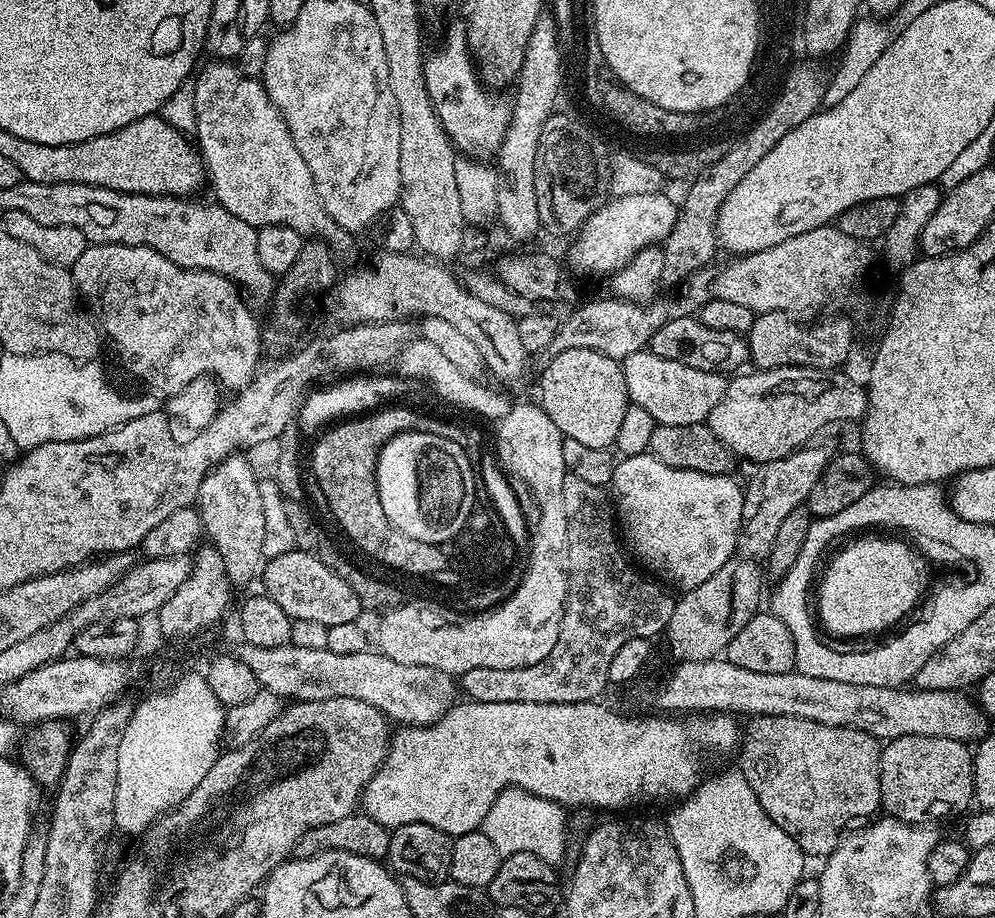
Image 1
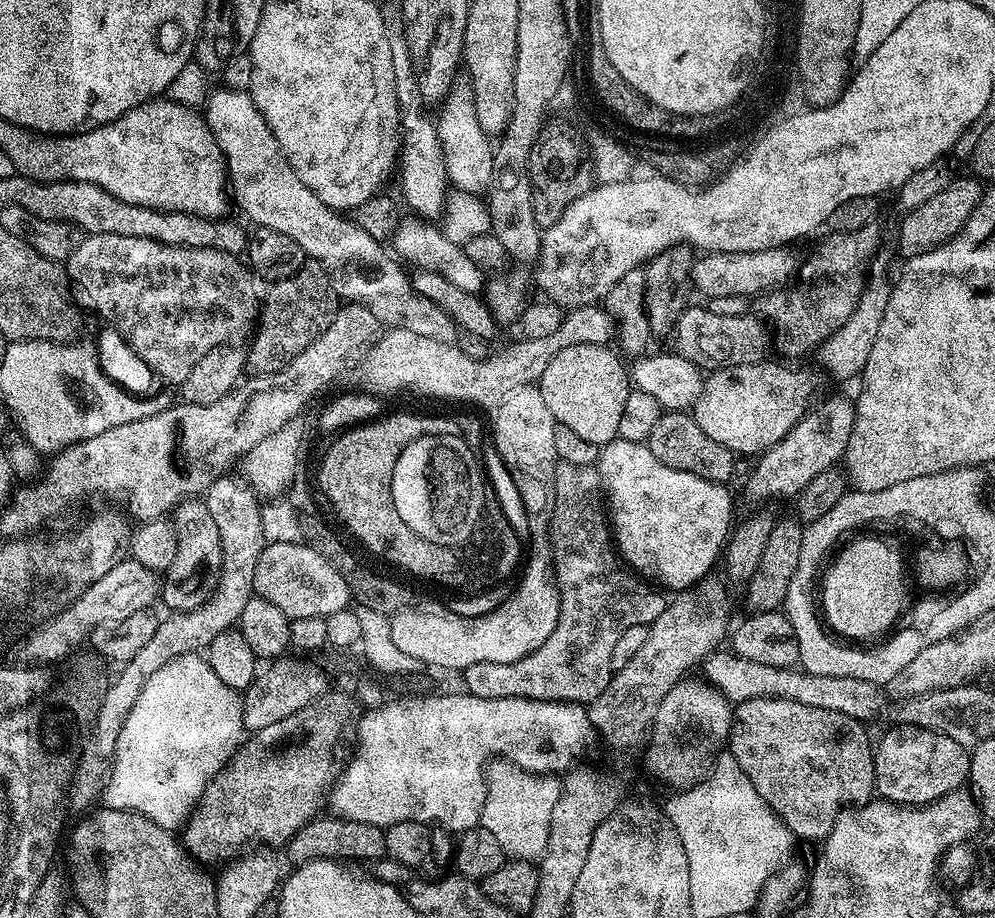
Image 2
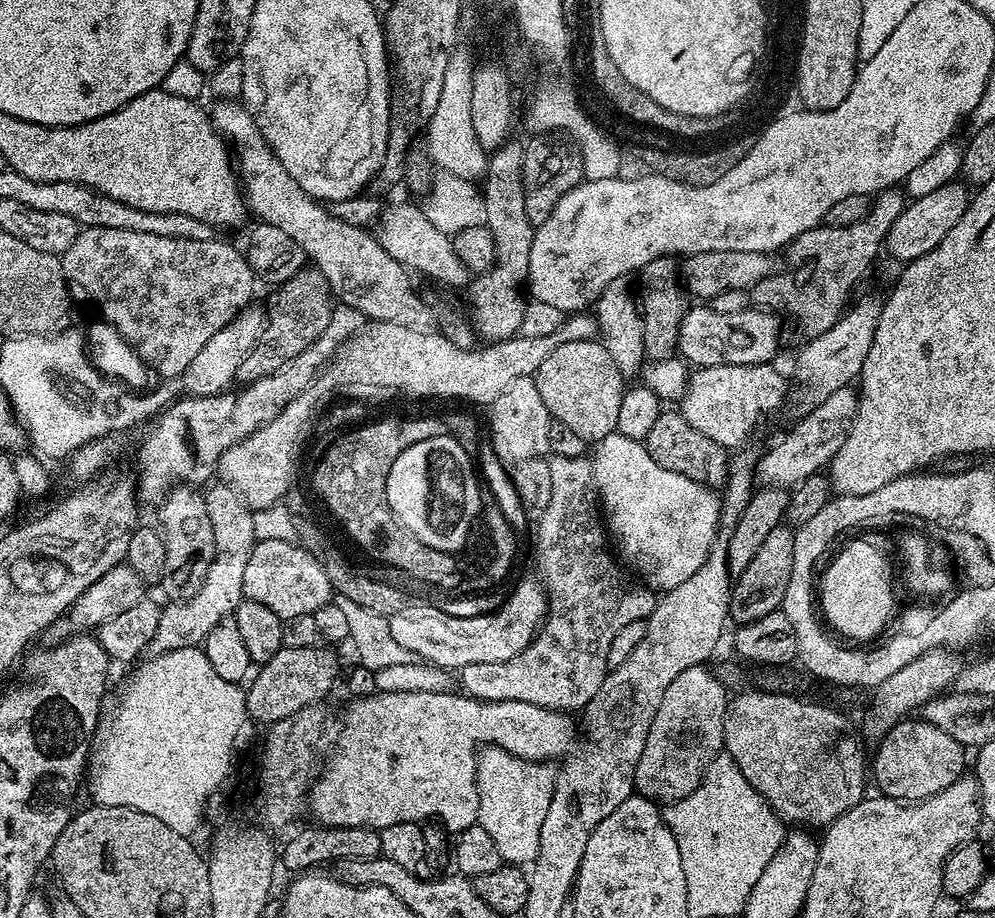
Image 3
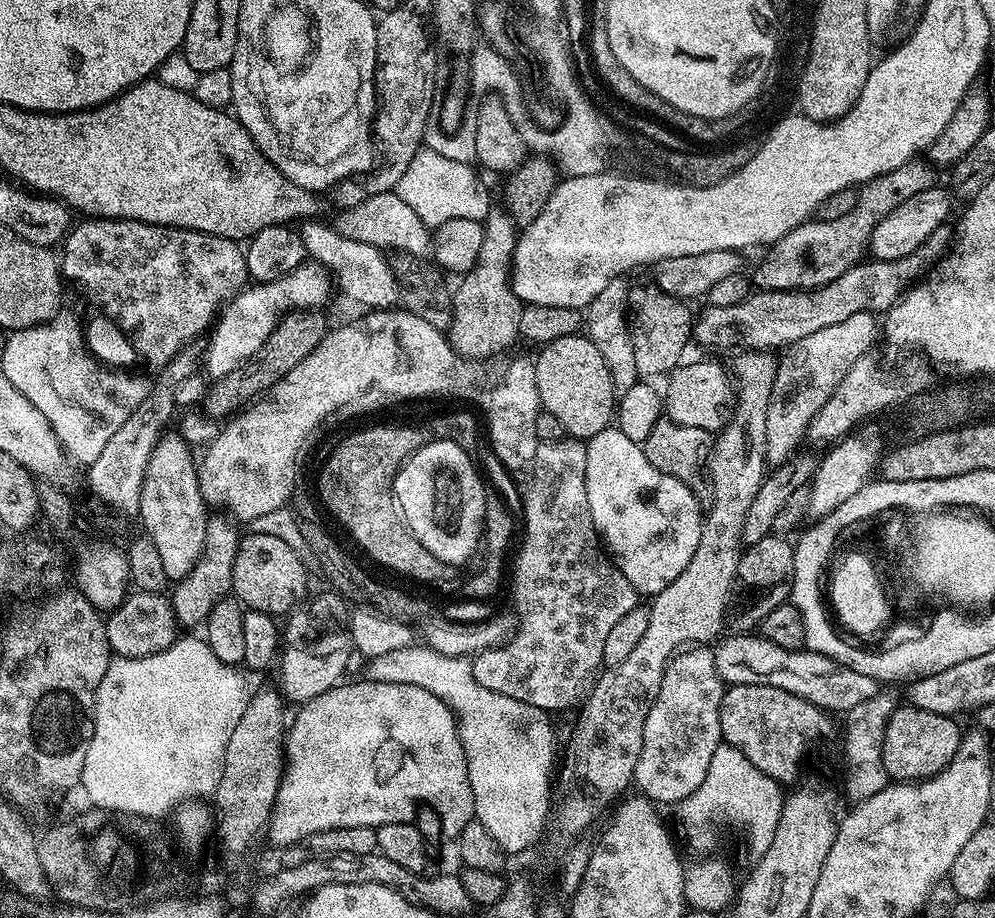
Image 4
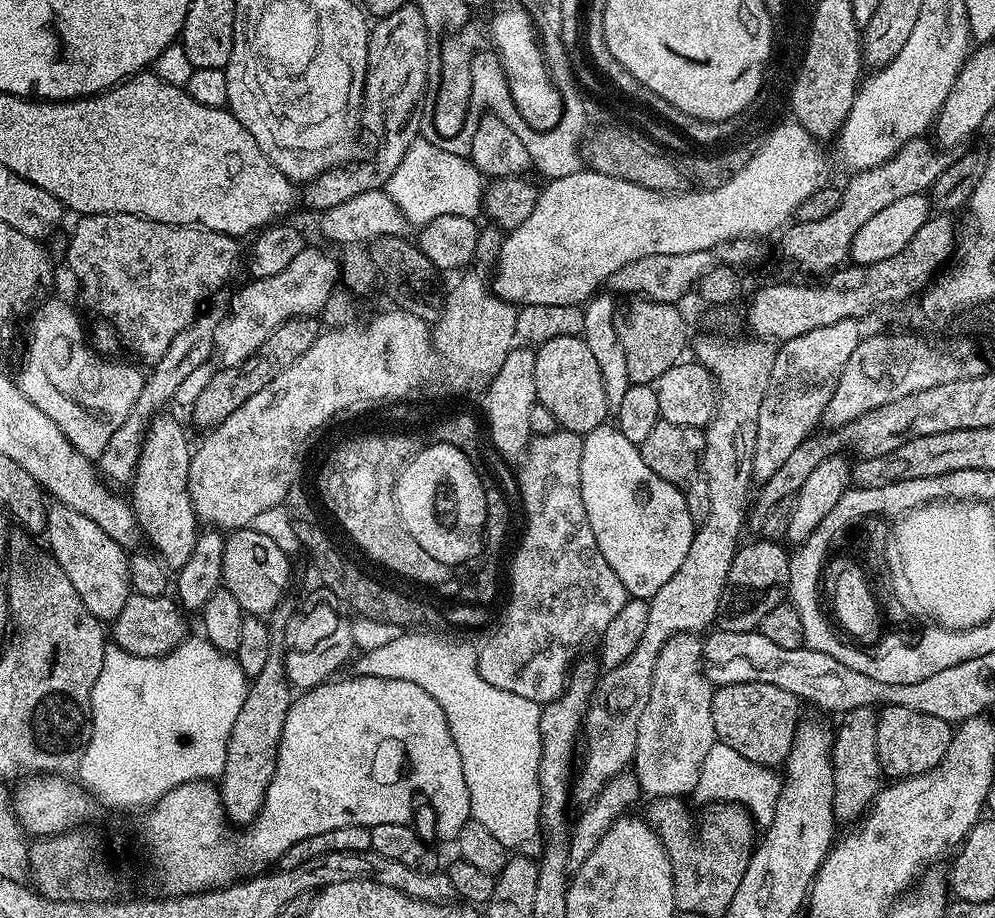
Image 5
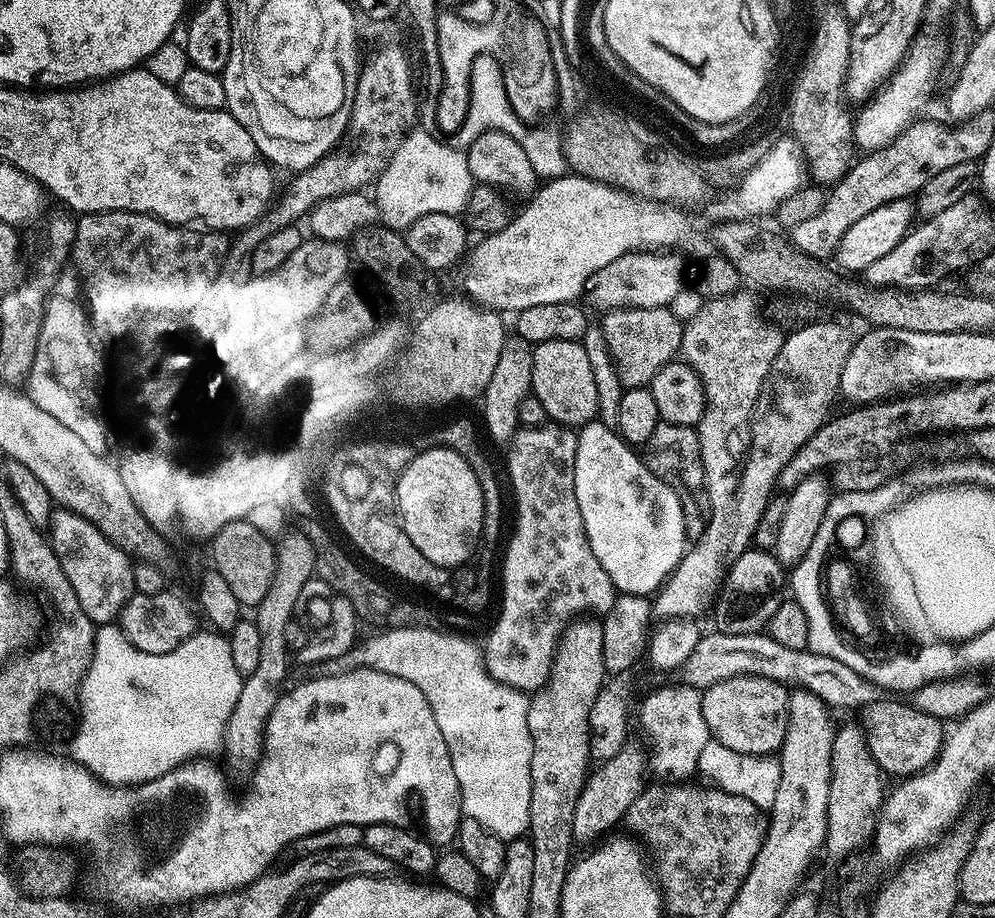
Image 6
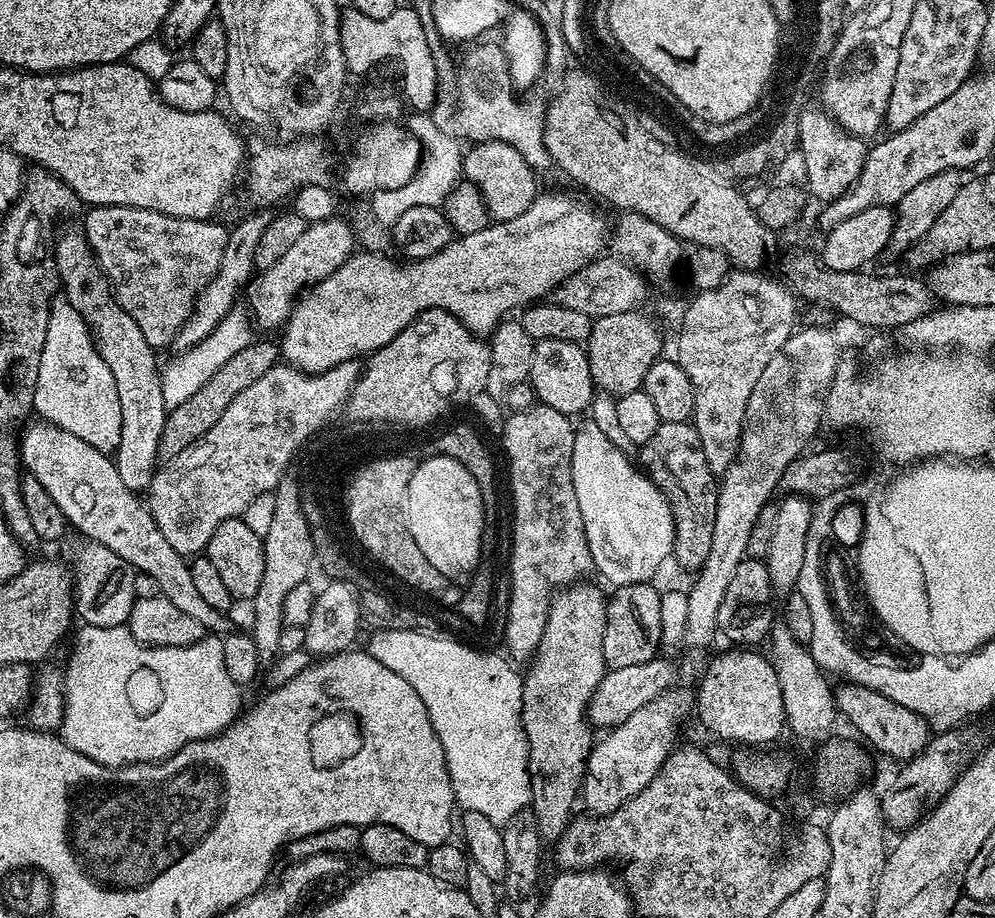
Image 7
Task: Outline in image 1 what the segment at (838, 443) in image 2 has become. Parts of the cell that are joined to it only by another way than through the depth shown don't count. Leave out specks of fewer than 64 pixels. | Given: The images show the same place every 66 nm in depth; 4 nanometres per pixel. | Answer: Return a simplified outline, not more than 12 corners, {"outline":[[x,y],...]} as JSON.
{"outline":[[816,442],[743,485],[736,552],[767,561],[807,501],[830,452]]}

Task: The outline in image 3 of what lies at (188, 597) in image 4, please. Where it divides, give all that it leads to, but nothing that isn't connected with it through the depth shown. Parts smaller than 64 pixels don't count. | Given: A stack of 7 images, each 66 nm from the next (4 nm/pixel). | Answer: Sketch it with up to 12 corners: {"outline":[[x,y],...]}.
{"outline":[[223,482],[203,493],[216,556],[198,594],[161,607],[155,658],[203,645],[245,599],[253,509]]}

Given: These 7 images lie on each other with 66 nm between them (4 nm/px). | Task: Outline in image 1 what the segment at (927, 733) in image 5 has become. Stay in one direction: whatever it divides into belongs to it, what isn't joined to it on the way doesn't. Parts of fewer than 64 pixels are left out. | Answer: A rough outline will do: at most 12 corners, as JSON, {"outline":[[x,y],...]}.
{"outline":[[903,736],[880,750],[880,803],[932,826],[974,800],[963,740]]}

